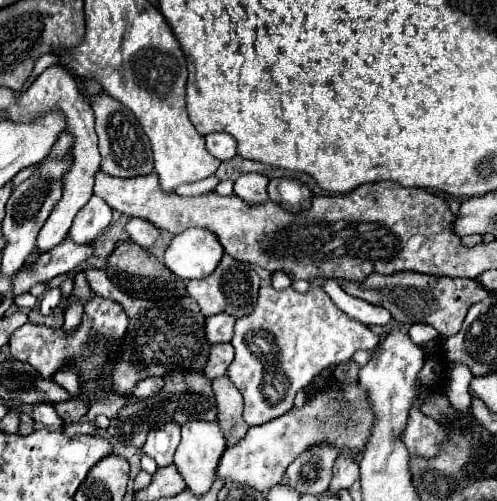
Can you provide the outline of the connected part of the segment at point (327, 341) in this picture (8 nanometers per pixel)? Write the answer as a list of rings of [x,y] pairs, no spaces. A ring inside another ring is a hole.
[[[272,286],[260,288],[260,296],[254,312],[236,320],[234,338],[232,338],[236,356],[228,368],[230,380],[244,396],[244,404],[246,404],[244,422],[248,422],[248,426],[258,426],[286,414],[294,406],[296,392],[308,386],[322,370],[330,366],[346,364],[352,360],[352,356],[358,350],[372,350],[376,344],[378,344],[378,336],[366,324],[344,314],[320,288],[314,288],[306,294],[298,294],[292,288],[286,288],[282,292],[274,290]]]

